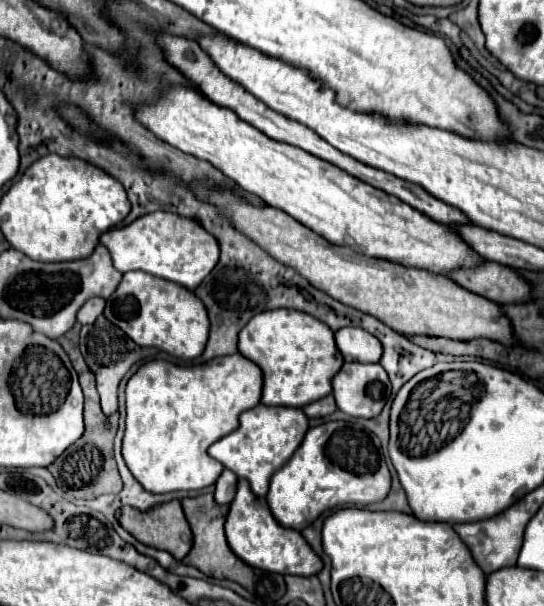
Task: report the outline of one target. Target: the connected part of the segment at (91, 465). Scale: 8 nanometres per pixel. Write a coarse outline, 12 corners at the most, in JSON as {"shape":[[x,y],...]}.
{"shape":[[92,372],[80,374],[86,432],[50,466],[74,498],[118,494],[112,444]]}

